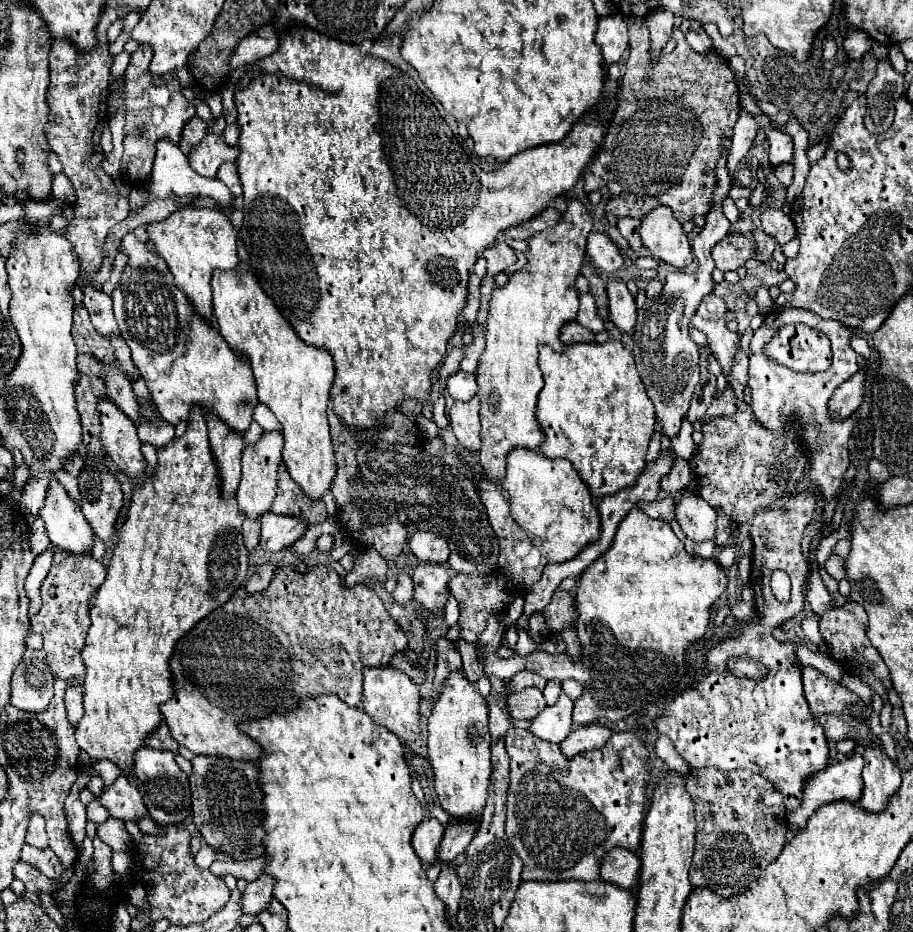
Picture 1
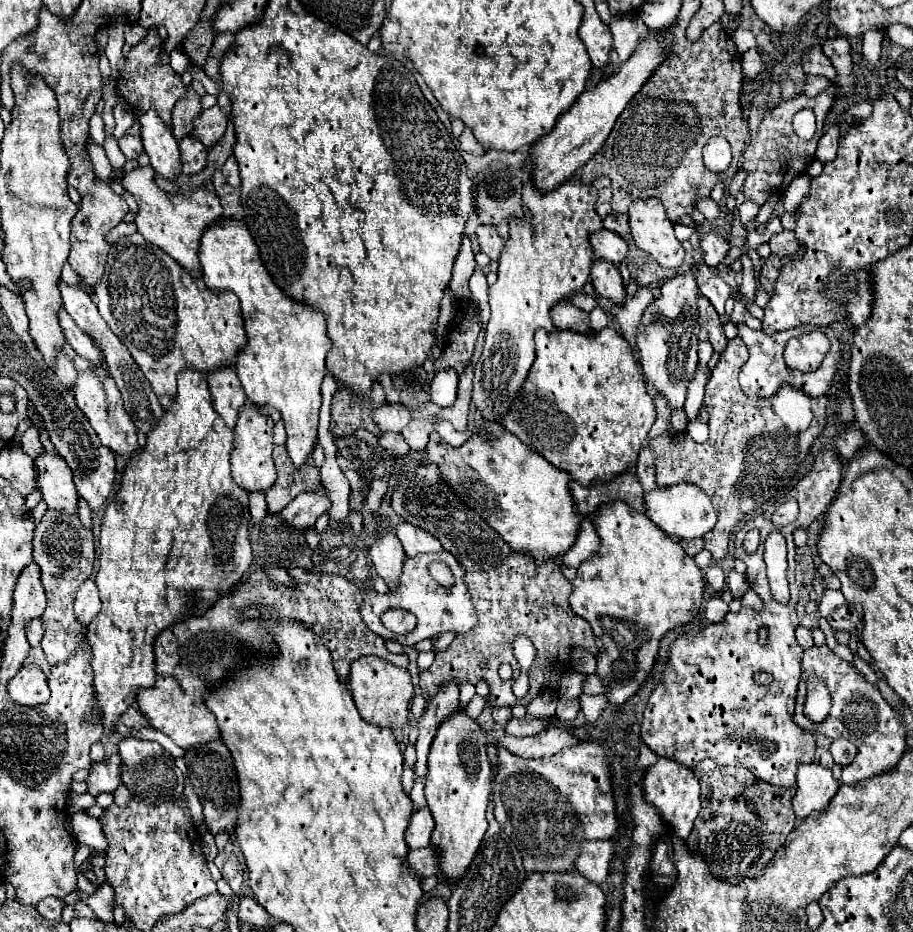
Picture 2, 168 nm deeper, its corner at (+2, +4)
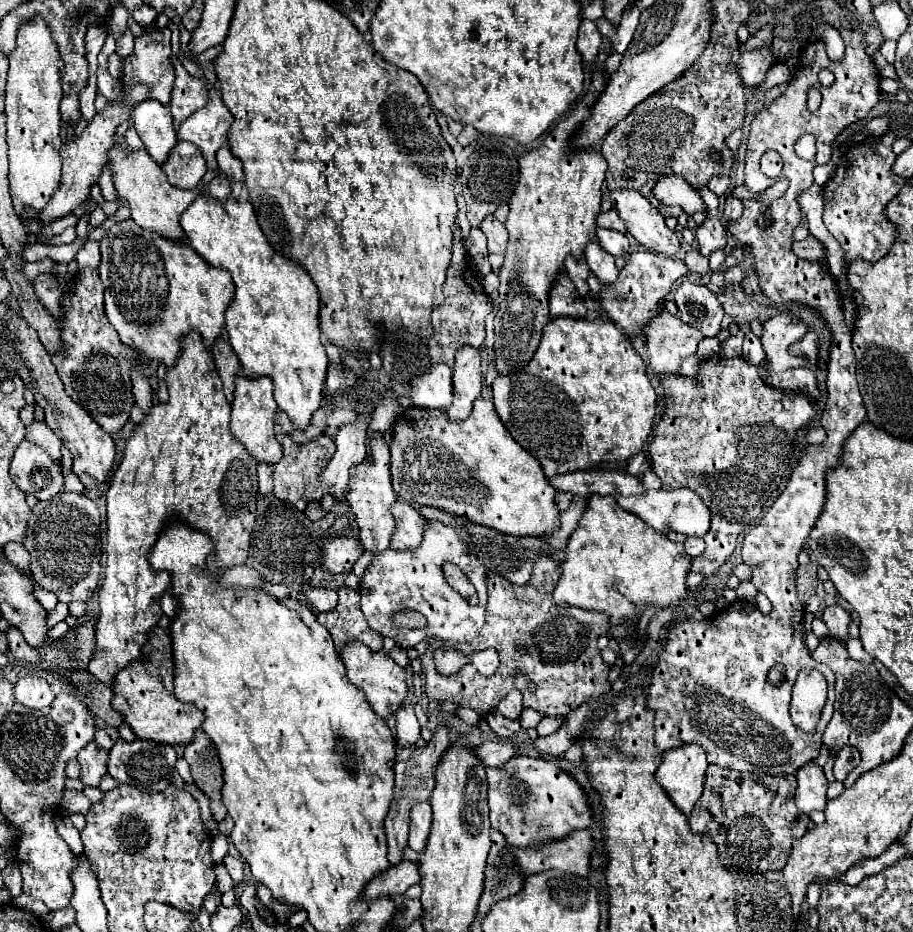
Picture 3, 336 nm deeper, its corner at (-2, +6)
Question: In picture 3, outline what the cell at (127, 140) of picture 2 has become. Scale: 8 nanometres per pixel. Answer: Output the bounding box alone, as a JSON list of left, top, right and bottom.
[123,27,175,107]

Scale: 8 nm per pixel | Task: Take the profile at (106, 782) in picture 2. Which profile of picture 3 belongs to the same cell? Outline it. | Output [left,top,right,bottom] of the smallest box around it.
[79,741,109,787]

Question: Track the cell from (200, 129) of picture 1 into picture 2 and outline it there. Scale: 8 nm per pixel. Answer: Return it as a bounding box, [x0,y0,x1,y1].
[171,89,201,141]

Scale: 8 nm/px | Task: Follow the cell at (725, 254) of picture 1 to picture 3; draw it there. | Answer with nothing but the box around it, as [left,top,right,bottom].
[695,217,727,257]

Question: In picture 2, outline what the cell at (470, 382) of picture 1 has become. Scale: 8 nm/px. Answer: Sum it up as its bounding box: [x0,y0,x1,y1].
[429,369,457,407]

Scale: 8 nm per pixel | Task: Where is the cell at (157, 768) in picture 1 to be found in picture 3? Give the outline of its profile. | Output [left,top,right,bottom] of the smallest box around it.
[109,739,177,793]

